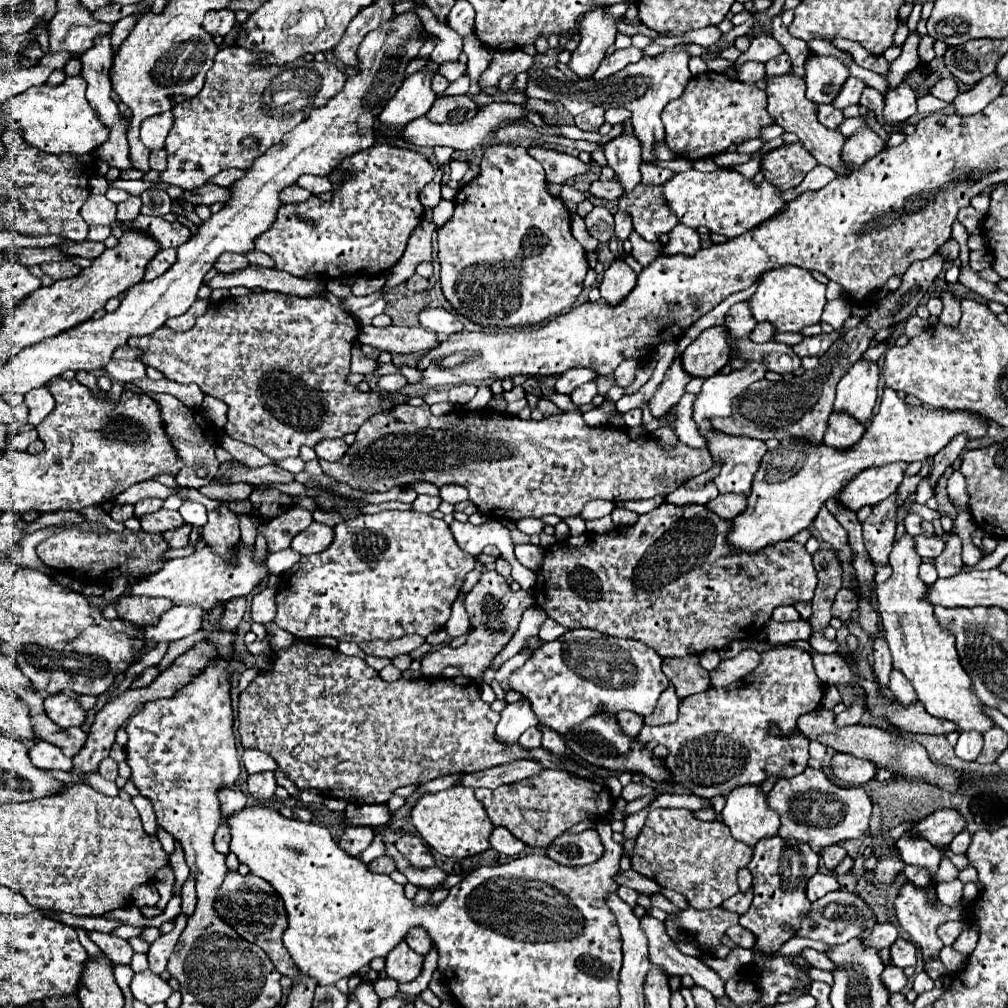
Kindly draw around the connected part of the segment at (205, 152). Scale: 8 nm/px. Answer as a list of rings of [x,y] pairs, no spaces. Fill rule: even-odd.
[[[237,45],[219,51],[201,93],[173,109],[175,125],[165,143],[167,169],[159,173],[161,183],[193,191],[223,169],[251,167],[267,147],[279,143],[285,133],[295,129],[311,109],[323,107],[331,95],[337,95],[347,79],[347,75],[329,61],[303,59],[287,63],[285,69],[291,69],[293,75],[281,73],[278,79],[281,67],[257,64],[261,57]],[[251,137],[257,139],[253,153]]]

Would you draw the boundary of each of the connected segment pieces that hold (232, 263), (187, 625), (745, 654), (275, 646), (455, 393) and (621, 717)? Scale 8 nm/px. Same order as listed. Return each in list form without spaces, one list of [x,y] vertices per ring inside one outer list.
[[[223,253],[219,257],[219,261],[215,263],[215,269],[219,273],[229,273],[229,271],[239,271],[239,269],[245,269],[249,265],[247,257],[245,255],[237,255],[237,253]]]
[[[179,605],[167,611],[155,627],[143,627],[141,631],[145,633],[145,641],[177,641],[197,633],[203,627],[205,615],[207,611],[199,605]]]
[[[755,643],[751,649],[741,651],[733,659],[725,659],[719,663],[715,671],[711,671],[711,687],[729,687],[733,681],[743,679],[761,663],[761,655],[755,651]]]
[[[273,621],[271,623],[265,623],[265,629],[267,629],[267,635],[271,637],[269,643],[271,643],[271,649],[273,651],[279,651],[279,649],[289,649],[293,643],[295,643],[295,637],[289,635],[287,631],[279,629]]]
[[[455,385],[449,389],[449,403],[453,405],[465,405],[467,401],[471,401],[477,393],[475,385]]]
[[[619,711],[619,713],[617,713],[617,721],[619,721],[621,729],[623,729],[627,735],[631,735],[631,737],[639,735],[639,731],[641,731],[641,727],[643,727],[643,717],[635,715],[633,711]]]

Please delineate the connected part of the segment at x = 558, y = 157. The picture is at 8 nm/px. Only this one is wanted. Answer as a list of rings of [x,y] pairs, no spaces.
[[[539,145],[527,147],[527,151],[529,151],[531,157],[535,157],[543,165],[549,183],[563,185],[567,179],[581,175],[581,173],[587,173],[591,169],[591,165],[585,165],[577,157],[571,157],[567,153],[553,151],[553,149],[547,149],[547,147],[539,147]]]

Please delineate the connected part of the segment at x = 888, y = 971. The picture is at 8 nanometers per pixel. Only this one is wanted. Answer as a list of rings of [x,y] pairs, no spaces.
[[[895,965],[885,967],[879,979],[881,979],[881,983],[889,989],[889,993],[903,991],[903,987],[905,987],[905,983],[907,983],[907,977],[903,975],[903,969],[899,969],[899,967],[895,967]]]

